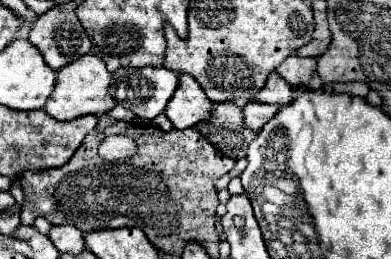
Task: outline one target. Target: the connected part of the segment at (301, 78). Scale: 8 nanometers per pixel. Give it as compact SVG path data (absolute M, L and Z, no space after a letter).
M290 55L288 59L284 59L278 67L276 73L290 85L308 85L312 73L314 73L314 59L304 59L298 55Z

